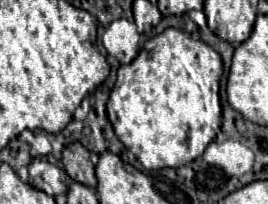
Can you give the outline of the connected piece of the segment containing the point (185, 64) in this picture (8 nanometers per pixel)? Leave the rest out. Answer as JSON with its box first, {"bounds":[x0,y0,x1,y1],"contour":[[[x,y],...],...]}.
{"bounds":[107,28,221,170],"contour":[[[167,28],[159,36],[147,40],[137,58],[131,64],[123,64],[119,68],[117,82],[107,102],[107,118],[111,120],[117,138],[139,158],[145,170],[183,166],[203,156],[209,142],[215,140],[215,130],[221,126],[221,74],[221,56],[209,44],[193,40],[189,34],[177,28]]]}

